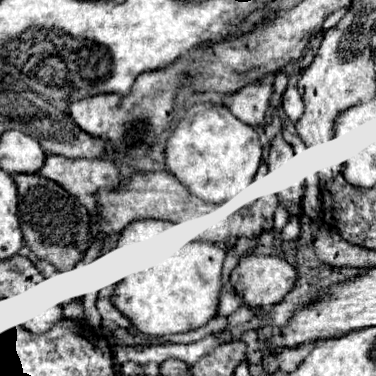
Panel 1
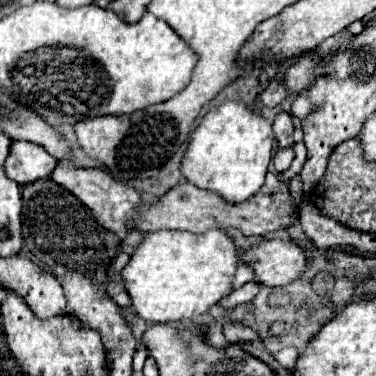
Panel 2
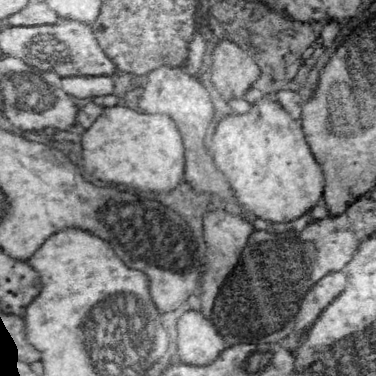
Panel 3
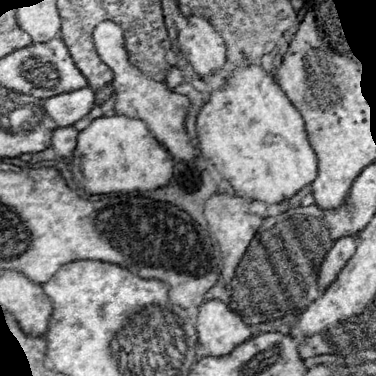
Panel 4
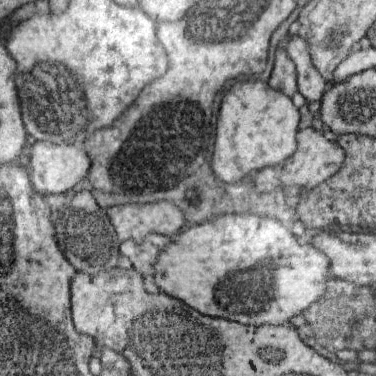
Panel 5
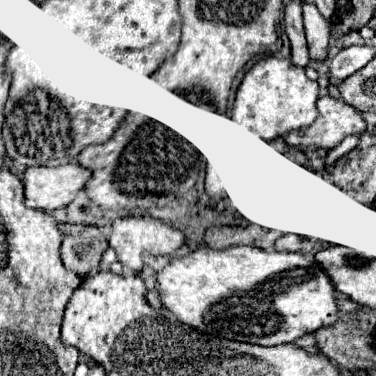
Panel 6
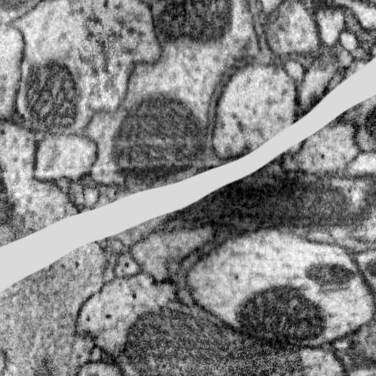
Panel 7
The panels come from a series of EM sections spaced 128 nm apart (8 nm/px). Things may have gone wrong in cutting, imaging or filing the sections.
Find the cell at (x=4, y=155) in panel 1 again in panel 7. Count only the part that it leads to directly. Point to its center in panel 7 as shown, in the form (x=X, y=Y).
(x=67, y=157)

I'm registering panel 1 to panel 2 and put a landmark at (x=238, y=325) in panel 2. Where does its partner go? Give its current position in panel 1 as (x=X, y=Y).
(x=247, y=343)

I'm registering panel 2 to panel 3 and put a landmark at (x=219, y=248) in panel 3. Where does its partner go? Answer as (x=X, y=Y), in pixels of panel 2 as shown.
(x=123, y=204)

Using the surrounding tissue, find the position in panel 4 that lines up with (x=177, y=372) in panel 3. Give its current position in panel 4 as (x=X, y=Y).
(x=207, y=371)

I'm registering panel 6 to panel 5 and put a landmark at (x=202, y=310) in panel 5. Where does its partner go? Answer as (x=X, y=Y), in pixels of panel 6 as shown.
(x=190, y=329)

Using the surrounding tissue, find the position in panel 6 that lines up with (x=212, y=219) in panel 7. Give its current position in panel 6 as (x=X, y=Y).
(x=191, y=232)

